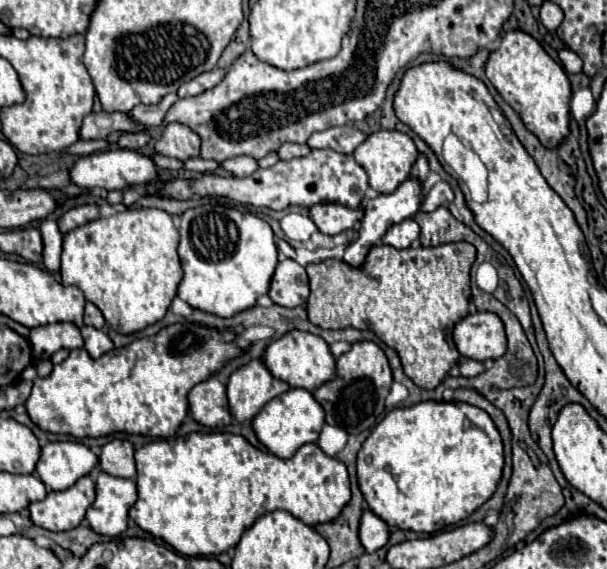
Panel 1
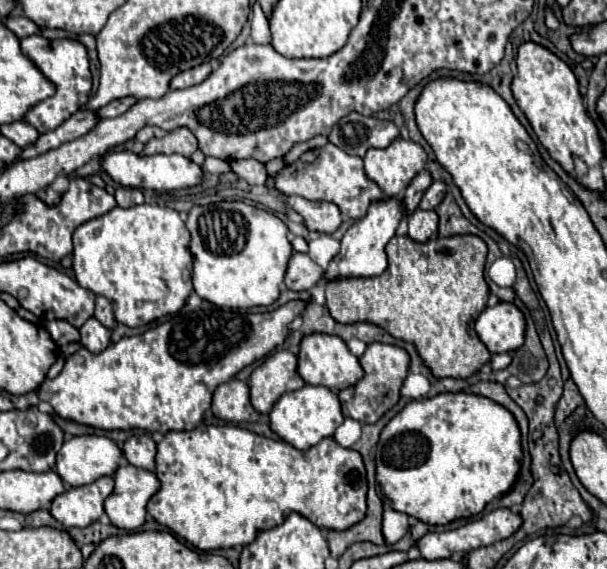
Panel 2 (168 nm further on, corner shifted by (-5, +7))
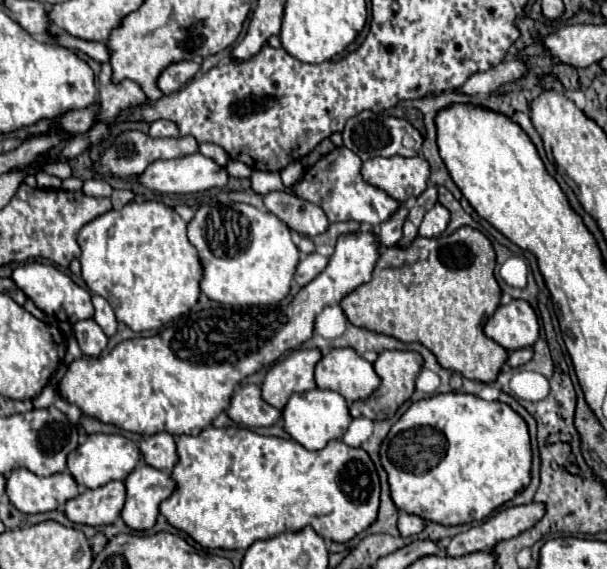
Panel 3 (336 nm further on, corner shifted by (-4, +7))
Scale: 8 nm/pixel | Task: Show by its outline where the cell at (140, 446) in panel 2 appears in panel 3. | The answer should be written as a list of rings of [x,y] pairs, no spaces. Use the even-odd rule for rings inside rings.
[[[159,432],[155,436],[147,436],[141,444],[143,462],[157,470],[173,470],[177,464],[177,444],[175,436],[169,432]]]

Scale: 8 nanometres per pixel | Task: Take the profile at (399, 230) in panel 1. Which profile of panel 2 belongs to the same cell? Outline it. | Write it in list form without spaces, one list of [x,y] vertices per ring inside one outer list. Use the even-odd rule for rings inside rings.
[[[414,210],[412,214],[406,216],[408,222],[408,236],[416,242],[426,242],[434,236],[438,228],[438,216],[432,210]]]

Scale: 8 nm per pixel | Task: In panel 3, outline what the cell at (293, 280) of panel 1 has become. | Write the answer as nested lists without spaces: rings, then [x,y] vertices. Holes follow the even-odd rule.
[[[317,252],[305,256],[305,258],[299,262],[297,272],[295,272],[297,284],[299,284],[299,286],[309,284],[309,282],[327,266],[327,262],[329,262],[329,260],[327,260],[325,256],[321,256],[321,254],[317,254]]]

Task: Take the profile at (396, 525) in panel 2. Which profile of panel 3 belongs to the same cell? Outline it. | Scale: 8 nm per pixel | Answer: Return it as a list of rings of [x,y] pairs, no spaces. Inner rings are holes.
[[[401,512],[399,516],[399,532],[401,536],[415,536],[425,528],[425,520],[417,518],[415,514],[405,514]]]

